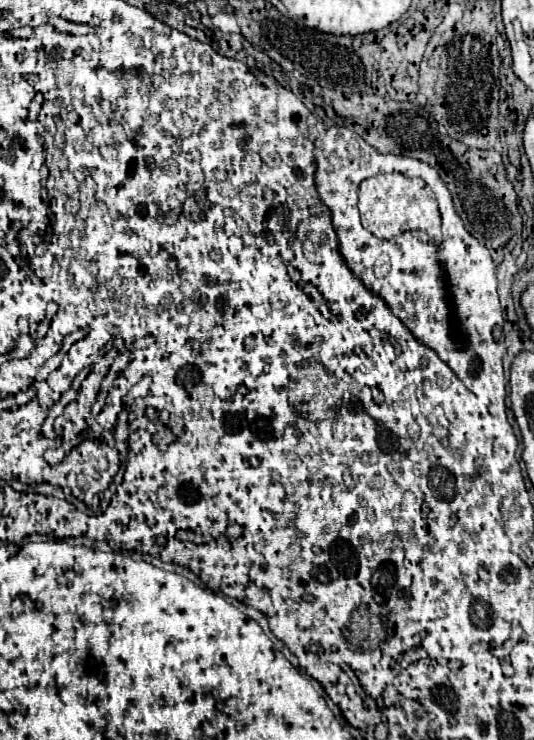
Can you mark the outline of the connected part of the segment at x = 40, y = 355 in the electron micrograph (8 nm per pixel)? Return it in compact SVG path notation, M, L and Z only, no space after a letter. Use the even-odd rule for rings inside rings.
M44 337L36 341L36 345L30 357L33 364L39 364L39 368L54 354L60 350L61 344L54 342L53 338Z

